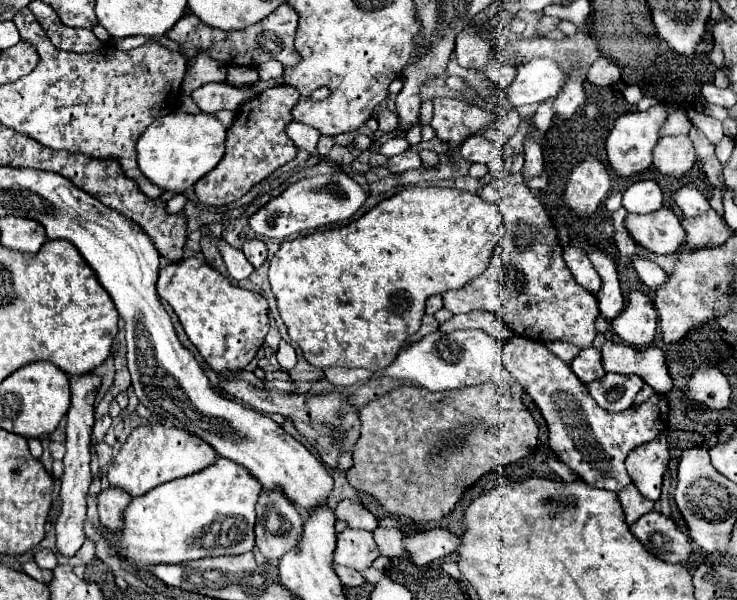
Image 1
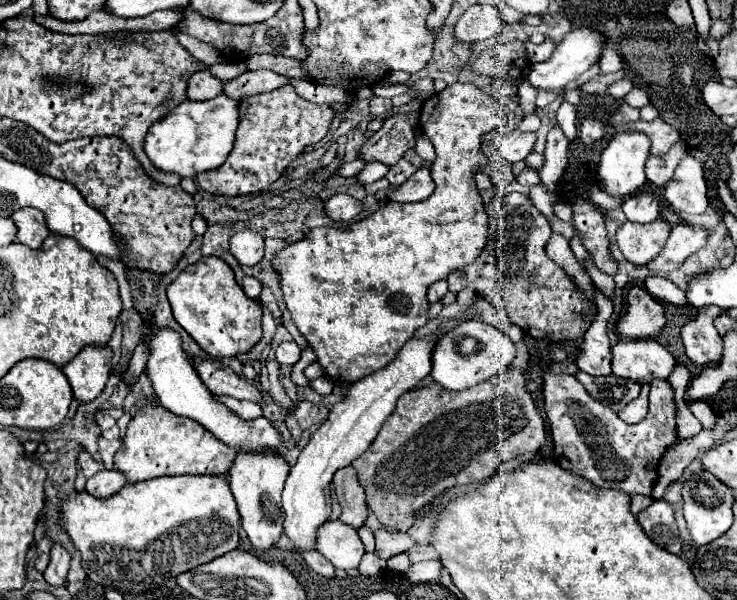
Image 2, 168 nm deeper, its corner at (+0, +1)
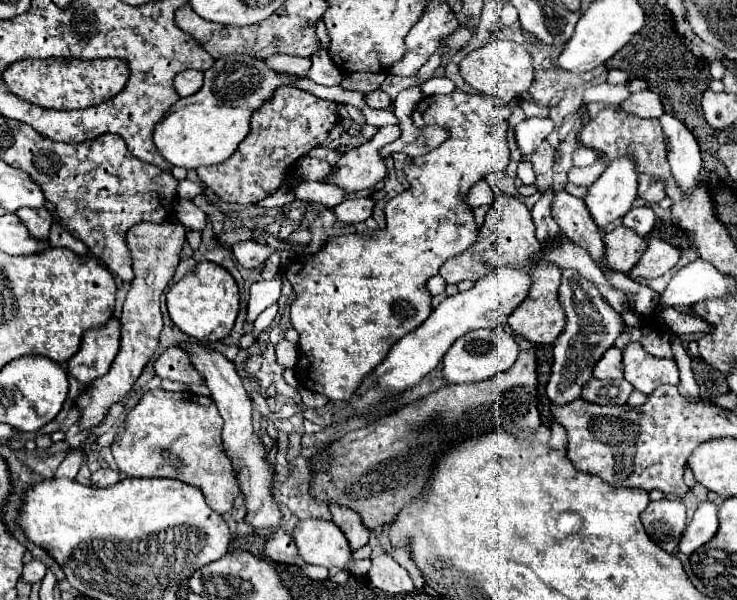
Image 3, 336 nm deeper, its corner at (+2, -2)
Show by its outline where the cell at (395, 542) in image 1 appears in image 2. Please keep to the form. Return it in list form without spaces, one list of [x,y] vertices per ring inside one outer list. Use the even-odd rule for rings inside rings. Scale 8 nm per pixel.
[[[366,553],[358,569],[360,569],[362,575],[374,575],[374,573],[386,569],[386,561],[380,559],[376,553]]]

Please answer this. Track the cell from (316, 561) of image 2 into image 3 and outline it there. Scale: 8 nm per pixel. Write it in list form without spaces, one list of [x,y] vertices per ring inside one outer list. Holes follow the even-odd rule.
[[[274,530],[266,542],[264,542],[264,554],[268,558],[272,558],[274,562],[282,562],[282,564],[296,564],[296,566],[302,566],[306,564],[302,560],[302,556],[298,554],[296,546],[294,546],[294,540],[290,534],[286,534],[284,530]]]

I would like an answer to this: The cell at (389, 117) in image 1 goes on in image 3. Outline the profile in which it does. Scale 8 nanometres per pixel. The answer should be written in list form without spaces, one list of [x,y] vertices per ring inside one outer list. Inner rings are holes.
[[[374,90],[374,92],[368,92],[364,96],[364,102],[370,106],[370,108],[388,108],[392,104],[390,96],[384,92],[384,90]]]

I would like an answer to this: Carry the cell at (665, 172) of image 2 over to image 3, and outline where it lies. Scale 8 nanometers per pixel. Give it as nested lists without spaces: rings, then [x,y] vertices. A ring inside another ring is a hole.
[[[640,174],[638,176],[638,196],[644,198],[650,204],[660,202],[666,194],[664,194],[664,184],[658,182],[656,178],[648,176],[648,174]]]

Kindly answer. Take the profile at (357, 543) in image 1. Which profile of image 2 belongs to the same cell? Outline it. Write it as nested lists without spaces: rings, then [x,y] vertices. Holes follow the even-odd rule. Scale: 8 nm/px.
[[[326,521],[318,529],[316,549],[336,569],[354,569],[360,565],[360,559],[364,555],[364,543],[358,531],[342,521]]]

